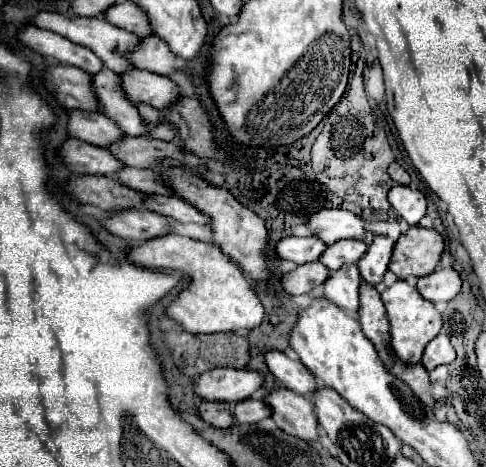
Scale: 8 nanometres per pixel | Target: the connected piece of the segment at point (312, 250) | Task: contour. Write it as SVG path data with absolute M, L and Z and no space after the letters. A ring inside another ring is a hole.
M289 236L283 238L277 246L275 246L275 254L283 260L291 260L295 264L307 264L307 262L315 262L319 260L319 256L327 250L327 244L317 238L297 238L297 236Z

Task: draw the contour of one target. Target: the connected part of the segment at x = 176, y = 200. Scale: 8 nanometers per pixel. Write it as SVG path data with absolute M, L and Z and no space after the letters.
M149 196L143 206L149 210L155 210L157 214L179 220L179 222L193 222L193 224L201 224L201 226L211 224L209 216L205 216L201 210L193 208L189 202L185 202L179 196Z

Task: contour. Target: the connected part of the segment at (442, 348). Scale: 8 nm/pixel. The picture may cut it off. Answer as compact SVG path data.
M439 334L437 338L433 338L433 340L427 344L425 354L423 354L423 358L421 358L421 364L425 364L427 370L433 370L435 366L451 364L453 360L455 360L455 348L451 346L449 336Z

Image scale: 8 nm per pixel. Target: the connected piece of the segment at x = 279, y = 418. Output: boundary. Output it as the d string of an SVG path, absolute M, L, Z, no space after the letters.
M281 388L279 392L273 392L265 402L269 402L269 406L273 408L271 418L283 432L301 440L319 438L319 422L311 398Z

